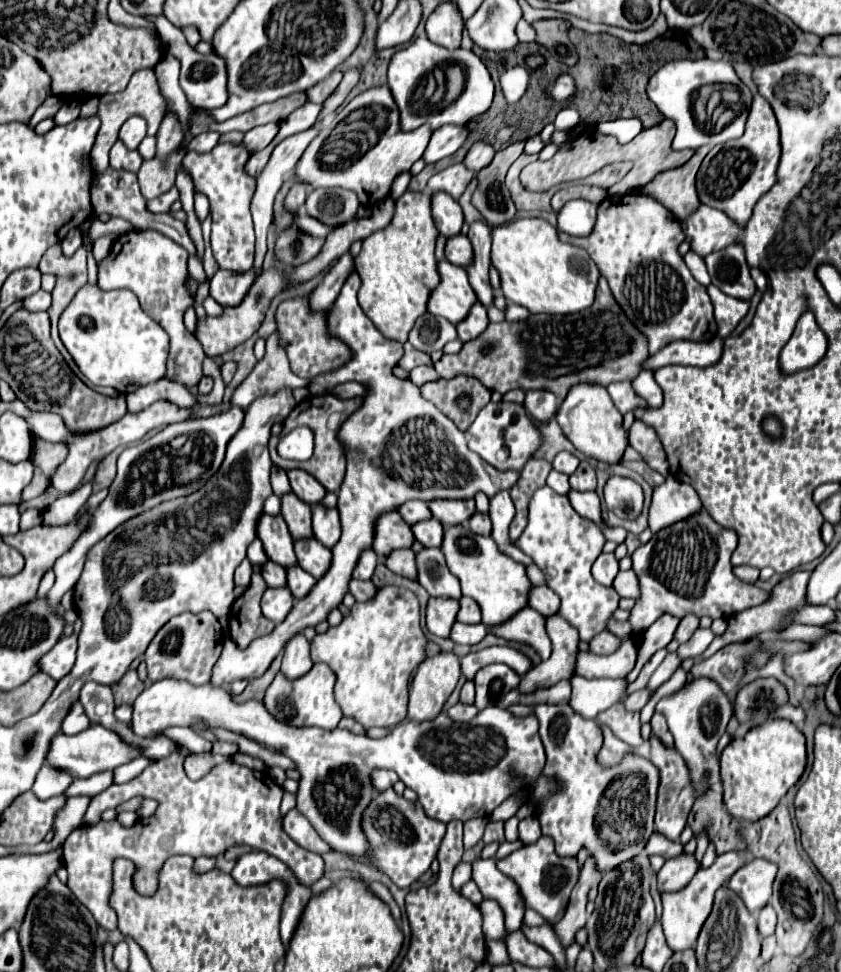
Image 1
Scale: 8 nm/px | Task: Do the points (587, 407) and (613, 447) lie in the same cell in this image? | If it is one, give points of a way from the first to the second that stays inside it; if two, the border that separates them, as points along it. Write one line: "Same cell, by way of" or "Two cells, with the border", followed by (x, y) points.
Same cell, by way of (610, 447)

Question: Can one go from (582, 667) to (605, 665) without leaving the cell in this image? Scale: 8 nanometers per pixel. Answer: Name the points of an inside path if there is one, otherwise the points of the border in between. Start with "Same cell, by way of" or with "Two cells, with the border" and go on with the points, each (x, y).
Same cell, by way of (593, 666)

